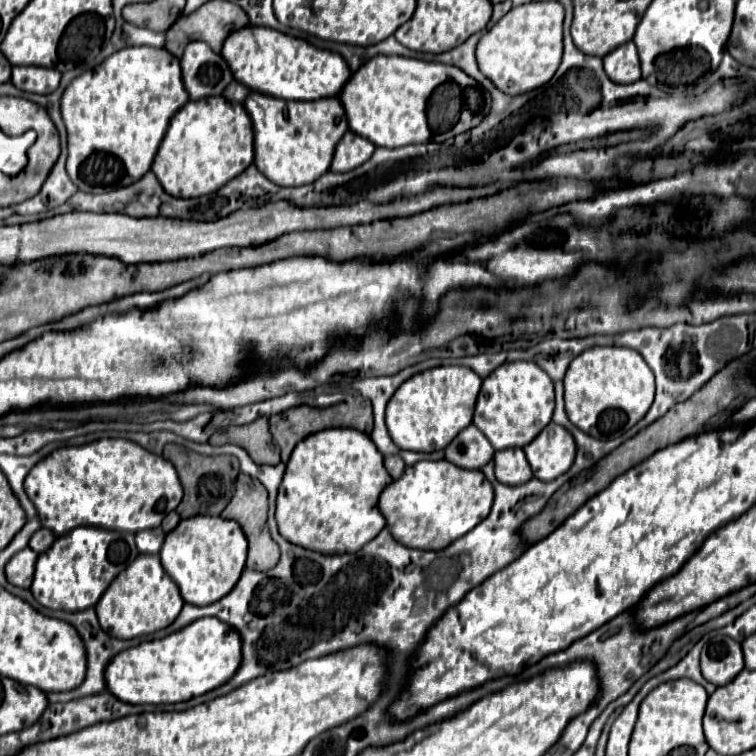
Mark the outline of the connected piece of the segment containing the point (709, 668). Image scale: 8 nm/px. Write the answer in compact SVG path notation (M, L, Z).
M717 636L707 642L701 652L701 672L715 684L723 686L731 682L743 670L743 652L741 644L727 636Z

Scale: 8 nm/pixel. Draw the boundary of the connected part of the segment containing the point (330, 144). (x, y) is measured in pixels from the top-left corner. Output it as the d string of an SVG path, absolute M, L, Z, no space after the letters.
M249 92L243 102L253 122L253 164L277 186L303 186L325 174L335 152L335 142L347 132L347 120L337 96L311 102L295 102Z

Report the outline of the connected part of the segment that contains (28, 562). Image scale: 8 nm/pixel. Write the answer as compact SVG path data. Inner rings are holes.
M31 548L21 550L5 566L7 580L19 588L29 588L31 578L33 578L33 570L35 570L35 562L37 562L37 554Z

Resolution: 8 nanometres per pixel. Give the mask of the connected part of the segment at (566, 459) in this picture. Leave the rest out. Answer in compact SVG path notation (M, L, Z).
M555 422L545 426L539 436L523 448L533 476L545 482L559 478L571 468L575 460L575 450L577 448L573 436Z

